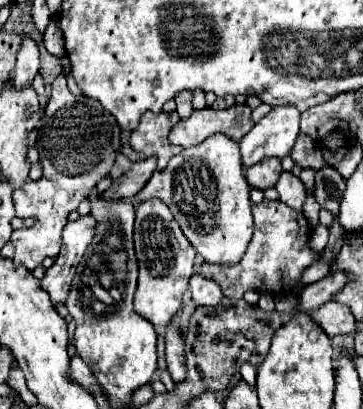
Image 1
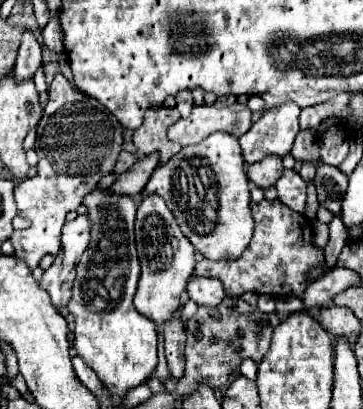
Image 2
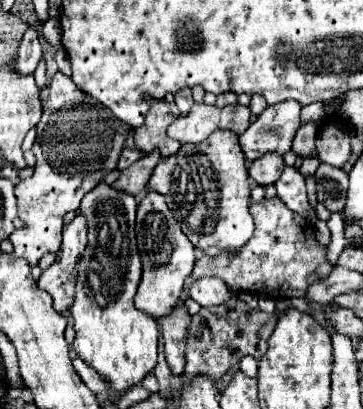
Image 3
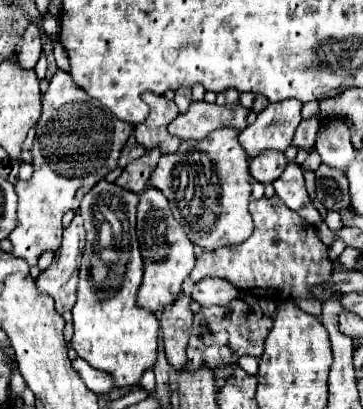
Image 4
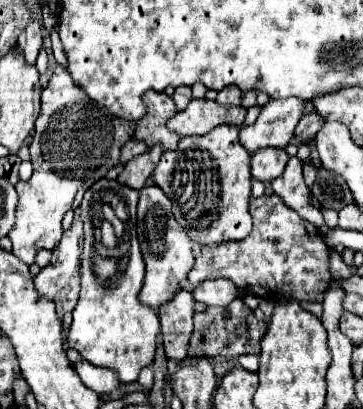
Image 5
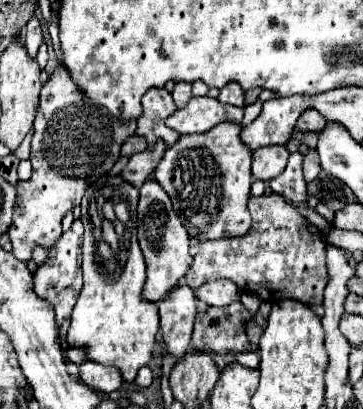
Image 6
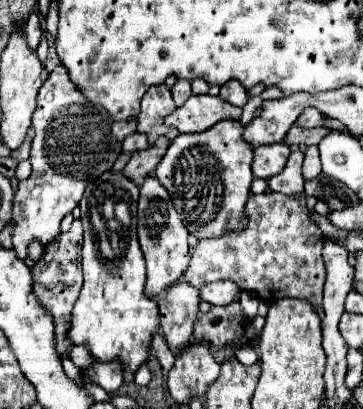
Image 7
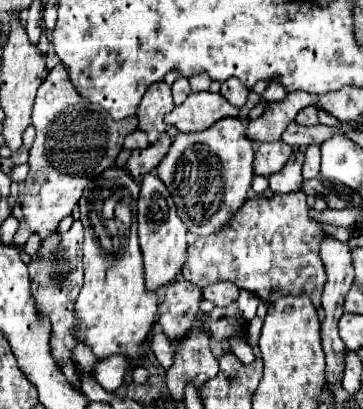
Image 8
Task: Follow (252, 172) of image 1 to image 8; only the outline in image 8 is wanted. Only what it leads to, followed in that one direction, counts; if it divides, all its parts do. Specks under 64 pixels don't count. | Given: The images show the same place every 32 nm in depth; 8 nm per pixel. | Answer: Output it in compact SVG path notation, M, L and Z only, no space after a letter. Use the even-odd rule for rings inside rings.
M282 140L260 144L254 154L254 172L262 176L280 172L290 156L292 156L292 146L288 146Z

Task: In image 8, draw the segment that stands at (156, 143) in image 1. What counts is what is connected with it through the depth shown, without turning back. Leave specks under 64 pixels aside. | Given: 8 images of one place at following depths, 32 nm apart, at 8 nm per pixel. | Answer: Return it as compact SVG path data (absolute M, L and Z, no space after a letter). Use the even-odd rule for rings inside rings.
M156 82L146 90L136 116L140 120L138 128L148 134L150 142L158 140L160 132L170 130L170 126L164 124L164 114L170 112L172 108L174 108L174 102L170 94L170 86L166 82Z

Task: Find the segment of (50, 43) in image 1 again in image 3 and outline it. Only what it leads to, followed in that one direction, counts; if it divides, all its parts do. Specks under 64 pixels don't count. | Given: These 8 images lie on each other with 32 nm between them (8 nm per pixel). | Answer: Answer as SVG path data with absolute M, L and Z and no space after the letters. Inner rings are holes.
M48 18L42 24L42 34L54 48L60 48L60 24L56 18Z

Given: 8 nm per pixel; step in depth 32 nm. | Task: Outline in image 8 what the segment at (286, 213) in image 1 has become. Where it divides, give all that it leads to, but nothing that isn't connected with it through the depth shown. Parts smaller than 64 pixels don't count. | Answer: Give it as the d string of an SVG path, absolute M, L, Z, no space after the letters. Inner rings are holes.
M304 192L274 194L270 200L248 198L232 224L212 236L200 236L188 246L188 258L180 274L200 288L220 280L234 282L238 288L252 290L264 302L274 302L286 292L304 290L310 294L312 304L320 308L326 272L318 258L318 240L324 236L322 224L308 218Z

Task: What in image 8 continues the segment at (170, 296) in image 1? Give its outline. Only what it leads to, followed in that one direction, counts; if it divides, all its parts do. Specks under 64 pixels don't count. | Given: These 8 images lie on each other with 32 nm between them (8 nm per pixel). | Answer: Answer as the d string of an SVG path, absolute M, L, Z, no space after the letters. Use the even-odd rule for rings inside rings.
M150 172L144 176L140 184L140 198L138 198L138 236L140 236L140 248L142 248L142 258L144 258L144 278L148 290L156 290L162 284L172 282L182 264L186 262L186 228L184 222L180 220L174 200L164 188L164 182Z

